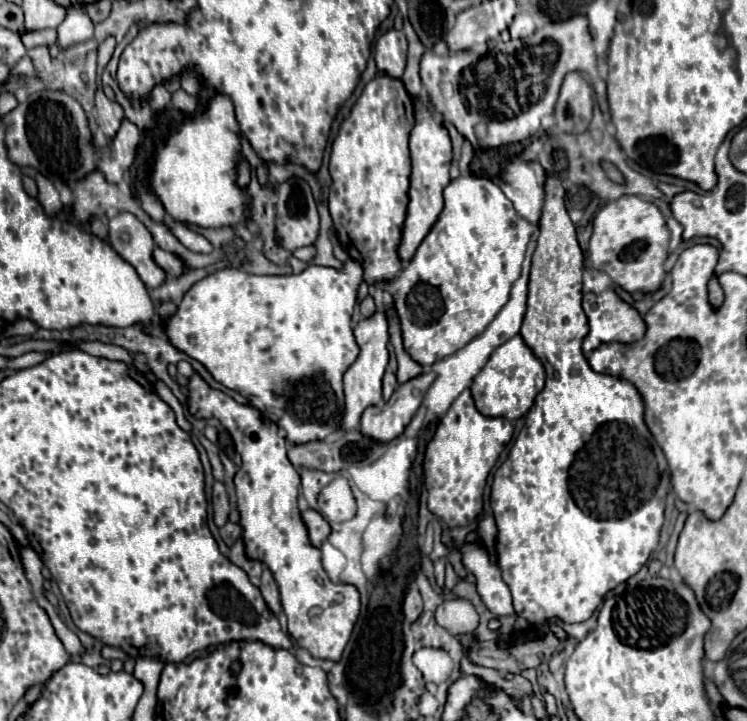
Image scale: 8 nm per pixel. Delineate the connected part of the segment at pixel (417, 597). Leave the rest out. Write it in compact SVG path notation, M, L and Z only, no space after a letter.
M411 582L411 584L409 584L409 590L407 590L407 594L405 594L405 600L403 600L405 620L407 620L407 622L413 622L421 612L423 612L423 600L421 600L421 594L419 594L419 590L417 590L417 584Z

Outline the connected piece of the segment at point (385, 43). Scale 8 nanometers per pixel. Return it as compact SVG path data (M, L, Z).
M389 30L377 40L375 62L381 72L387 72L387 76L401 78L405 70L405 58L407 58L407 40L403 32Z

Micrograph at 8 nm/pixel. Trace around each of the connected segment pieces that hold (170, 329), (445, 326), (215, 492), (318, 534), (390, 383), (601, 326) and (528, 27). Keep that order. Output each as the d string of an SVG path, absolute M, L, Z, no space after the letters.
M347 260L343 270L311 264L301 274L291 274L291 276L255 276L255 274L247 274L243 270L237 270L237 268L223 268L223 270L217 270L213 274L205 276L197 284L193 284L191 290L181 300L181 304L177 306L177 312L169 320L163 320L161 326L163 326L163 332L165 332L167 340L177 350L181 350L187 356L199 360L217 382L221 382L223 386L227 386L231 390L237 390L239 394L243 394L255 408L261 410L261 414L265 418L275 422L285 432L285 438L287 438L289 444L305 444L305 442L311 442L311 440L325 440L327 436L341 430L343 404L345 404L343 374L355 362L355 358L359 354L359 346L357 346L357 342L353 338L353 330L351 330L351 314L353 314L353 306L355 306L355 300L357 300L357 286L361 284L361 280L363 280L363 266L355 260Z
M459 176L449 182L443 192L445 208L433 224L431 232L425 236L421 246L409 264L403 266L401 276L393 282L378 282L377 286L390 292L395 300L395 310L399 316L403 344L407 354L421 366L431 366L445 356L455 354L459 348L467 346L475 336L479 336L493 318L507 304L513 282L521 274L521 264L529 238L538 230L537 224L523 220L513 204L505 198L501 188L487 178L465 178Z
M215 481L213 484L211 505L213 507L213 520L215 520L215 524L223 526L227 522L231 506L229 498L227 498L225 486L220 481Z
M307 508L301 516L303 516L303 522L305 522L307 530L309 530L311 544L313 544L315 548L321 548L321 544L323 544L323 542L327 540L327 536L331 534L329 522L327 522L317 510L311 510L311 508Z
M387 370L387 372L385 372L385 378L383 378L383 398L389 400L391 394L395 392L395 388L397 388L397 378L395 378L393 372Z
M611 286L599 294L595 294L595 292L585 294L583 296L583 310L589 318L589 328L591 328L583 340L583 352L585 354L595 350L597 346L601 346L603 342L637 342L645 336L647 326L641 318L641 314L631 304L621 300Z
M519 12L509 26L511 38L529 38L535 32L535 22L529 12Z

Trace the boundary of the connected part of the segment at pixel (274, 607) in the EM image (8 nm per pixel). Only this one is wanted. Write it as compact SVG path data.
M265 568L263 570L263 576L261 576L261 594L269 606L269 610L277 616L281 614L281 602L279 602L279 590L277 590L277 584L273 580L273 574Z

